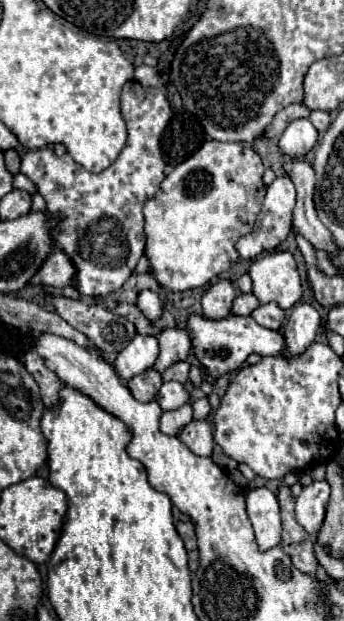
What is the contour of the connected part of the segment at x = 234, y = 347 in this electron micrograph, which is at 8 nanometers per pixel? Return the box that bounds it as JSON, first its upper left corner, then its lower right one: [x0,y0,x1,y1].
[187,315,283,379]

